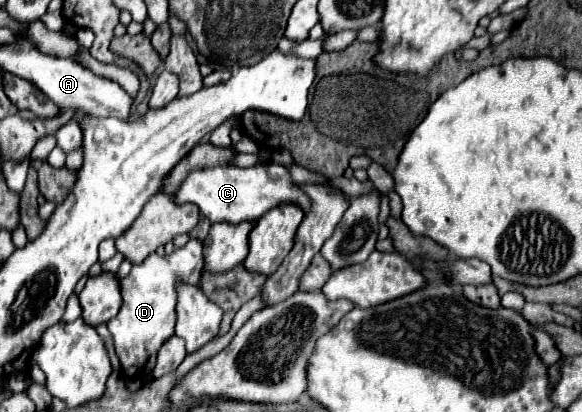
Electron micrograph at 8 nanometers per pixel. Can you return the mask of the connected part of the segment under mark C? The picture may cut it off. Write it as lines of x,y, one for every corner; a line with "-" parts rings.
265,163
255,167
229,165
229,167
191,171
177,191
177,201
199,205
201,213
209,217
211,223
231,223
231,225
243,221
257,221
267,211
283,203
295,203
305,215
311,211
313,205
309,195
301,189
301,185
297,185
291,179
289,169
277,163

